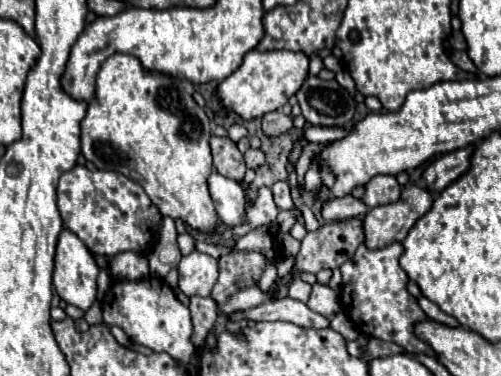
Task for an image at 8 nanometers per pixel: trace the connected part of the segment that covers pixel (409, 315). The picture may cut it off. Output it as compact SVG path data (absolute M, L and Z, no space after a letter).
M394 242L380 250L368 250L362 244L358 252L340 268L344 286L340 292L342 310L346 312L346 316L350 316L360 334L368 338L396 342L400 348L404 348L406 354L426 354L434 358L436 354L430 344L414 334L414 324L426 320L428 316L418 306L416 298L410 296L406 290L408 276L398 264L402 252L404 246L400 242Z

